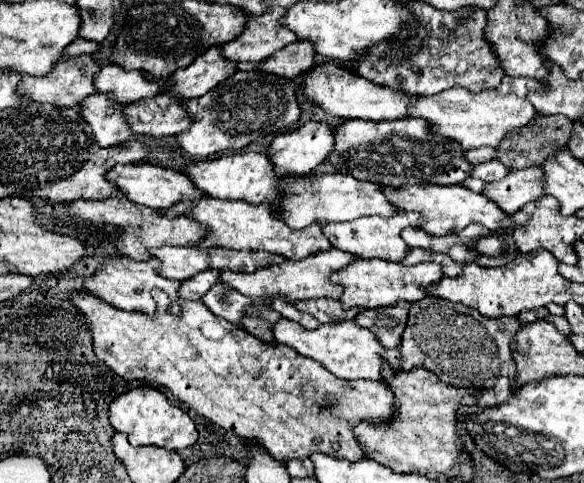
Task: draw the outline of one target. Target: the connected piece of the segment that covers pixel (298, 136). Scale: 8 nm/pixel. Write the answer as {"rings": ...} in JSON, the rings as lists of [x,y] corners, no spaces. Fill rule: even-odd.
{"rings":[[[306,123],[296,131],[278,135],[266,155],[280,177],[308,175],[332,153],[332,147],[332,127],[326,123]]]}

